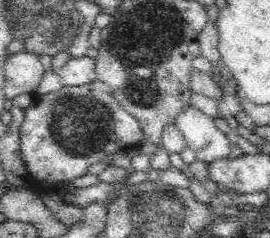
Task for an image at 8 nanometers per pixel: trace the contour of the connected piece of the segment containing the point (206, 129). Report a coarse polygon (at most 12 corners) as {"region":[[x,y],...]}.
{"region":[[188,107],[174,122],[198,161],[233,160],[213,119]]}

